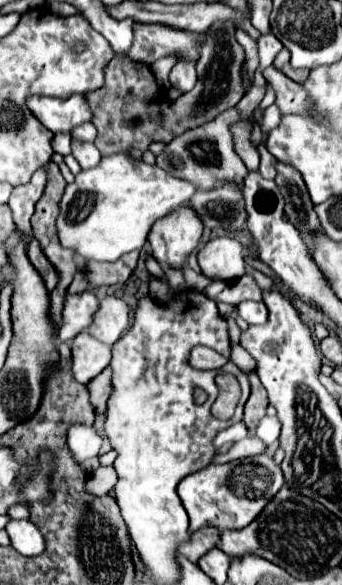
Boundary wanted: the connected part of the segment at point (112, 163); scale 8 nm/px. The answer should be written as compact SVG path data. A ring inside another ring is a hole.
M125 153L103 157L101 163L93 169L81 171L75 175L75 181L65 187L65 193L59 203L59 217L57 217L57 233L63 247L73 249L83 259L95 259L95 261L117 261L121 255L141 249L147 241L147 233L155 219L165 217L181 203L189 201L195 193L195 185L187 181L179 181L177 177L171 177L157 165L147 165L143 161L135 161Z

